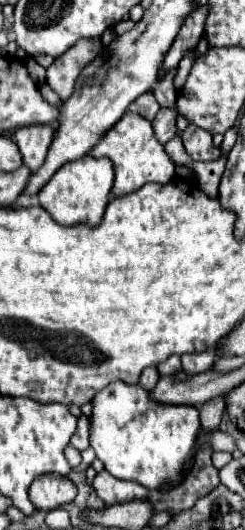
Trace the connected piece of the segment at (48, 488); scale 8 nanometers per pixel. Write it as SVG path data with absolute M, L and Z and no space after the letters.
M42 475L32 481L28 487L30 501L40 511L52 511L64 503L70 503L76 497L76 485L62 475Z

